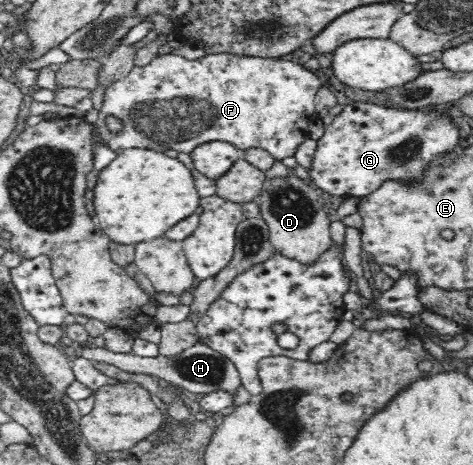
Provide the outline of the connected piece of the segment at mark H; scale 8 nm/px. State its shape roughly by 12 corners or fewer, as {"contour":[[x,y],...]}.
{"contour":[[197,341],[177,357],[84,345],[81,357],[165,379],[190,393],[233,394],[232,361]]}

